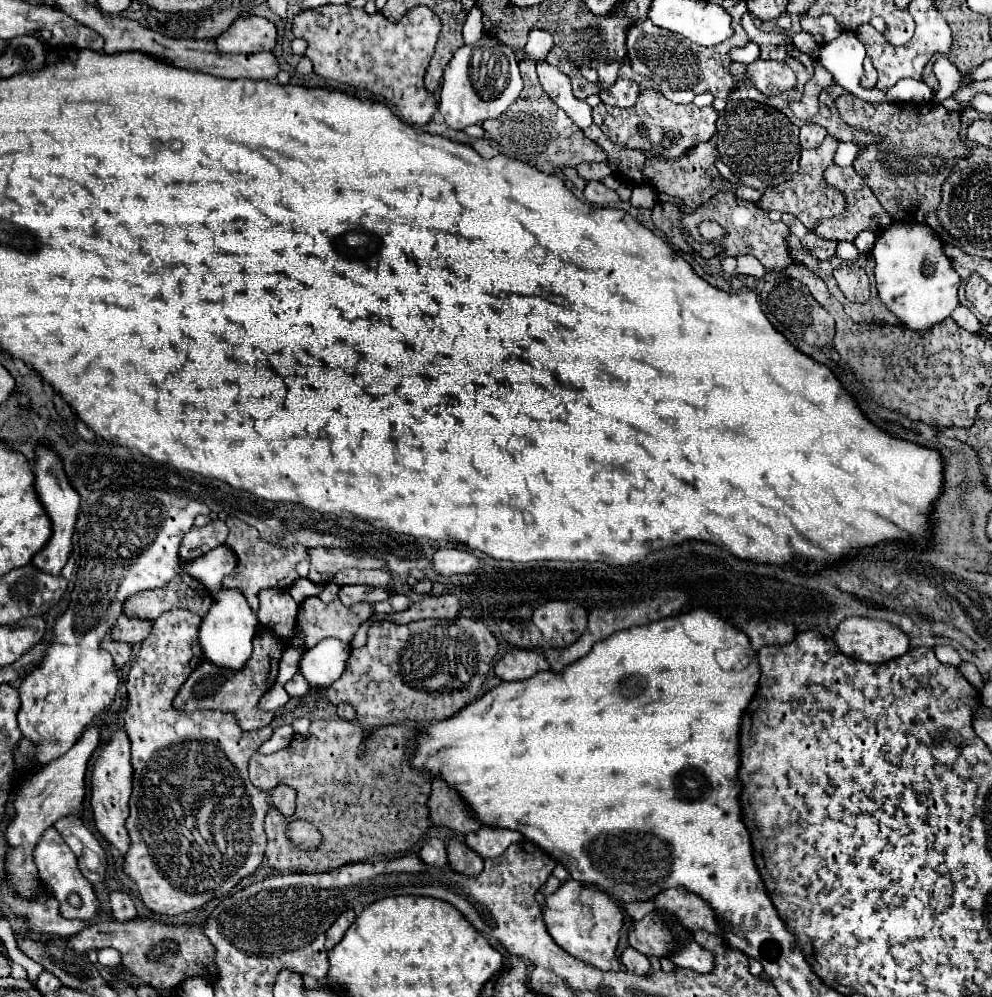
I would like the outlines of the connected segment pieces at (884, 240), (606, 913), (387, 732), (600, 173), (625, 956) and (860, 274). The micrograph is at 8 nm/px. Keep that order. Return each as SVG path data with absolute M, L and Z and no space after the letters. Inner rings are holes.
M893 223L891 227L887 227L887 231L883 231L883 235L877 237L873 247L873 257L877 261L875 279L877 279L879 297L887 305L887 309L899 317L903 327L923 333L927 331L927 327L933 327L935 323L947 319L951 311L959 305L957 291L961 279L943 251L943 241L925 223Z
M567 879L551 897L545 899L543 919L555 943L561 949L565 949L569 955L579 957L581 961L601 971L619 969L621 963L615 955L615 949L619 941L619 931L623 925L623 913L619 905L611 897L607 897L607 893L593 887L585 887L575 879Z
M335 719L335 721L313 721L311 733L307 735L295 735L289 747L273 753L273 755L261 755L255 753L249 761L249 779L251 783L261 791L271 791L277 785L287 785L297 791L297 813L295 817L311 821L321 833L323 843L317 851L295 851L291 849L287 837L285 837L285 817L277 811L269 811L265 817L265 833L267 833L267 851L265 857L269 865L277 871L289 871L299 869L303 873L323 873L331 871L349 863L365 861L369 857L379 855L401 855L413 849L419 839L429 831L427 823L427 799L431 795L431 777L425 769L415 769L409 765L411 753L401 751L401 767L395 767L389 761L389 747L403 747L405 743L411 745L411 739L415 735L415 729L411 725L391 725L391 727L379 727L379 729L363 729L355 721ZM363 737L367 741L365 755L359 755L363 747Z
M583 163L577 165L577 171L585 181L601 181L603 177L611 175L611 167L607 163Z
M627 947L623 953L621 953L621 963L625 965L625 969L629 973L635 973L635 975L645 975L649 971L649 959L645 955L641 955L639 951Z
M843 263L835 269L835 279L839 289L845 293L849 301L869 301L869 277L855 263Z

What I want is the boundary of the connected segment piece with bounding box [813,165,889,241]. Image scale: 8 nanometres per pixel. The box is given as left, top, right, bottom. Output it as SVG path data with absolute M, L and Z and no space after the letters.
M829 165L823 173L823 181L827 183L827 187L835 187L839 193L843 193L845 197L845 215L843 217L833 217L833 219L823 219L821 223L817 223L813 229L815 235L819 237L827 237L827 239L843 239L843 241L853 241L861 231L871 231L875 235L879 235L885 227L889 225L889 215L883 211L881 205L875 203L875 195L871 193L871 189L867 189L865 181L857 175L857 171L853 167L839 167L839 165Z

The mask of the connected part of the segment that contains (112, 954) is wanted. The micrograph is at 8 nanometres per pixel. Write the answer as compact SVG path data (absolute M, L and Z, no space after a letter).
M104 948L98 951L98 962L105 967L119 966L121 955L113 948Z

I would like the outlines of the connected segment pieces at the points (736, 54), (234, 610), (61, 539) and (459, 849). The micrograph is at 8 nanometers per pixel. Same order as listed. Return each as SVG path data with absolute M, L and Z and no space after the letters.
M747 43L747 47L737 47L731 49L731 59L733 61L741 61L741 63L753 63L759 57L759 47L755 43Z
M219 589L219 593L213 595L213 603L209 613L203 617L201 627L199 627L199 643L205 653L205 657L221 667L229 669L239 669L247 659L251 657L253 645L251 645L251 635L255 635L259 621L253 609L249 607L243 591L239 589Z
M37 445L35 447L35 491L41 499L41 505L45 507L47 517L51 519L51 537L47 541L47 545L33 557L35 567L43 567L43 571L47 571L49 575L59 575L63 565L67 563L67 557L71 553L71 537L75 531L75 521L77 521L77 513L79 513L79 493L71 487L65 471L63 471L63 461L61 457L51 451L51 447L43 447Z
M453 839L447 845L447 859L453 871L459 871L461 875L467 875L467 877L475 877L483 871L483 859L457 839Z

